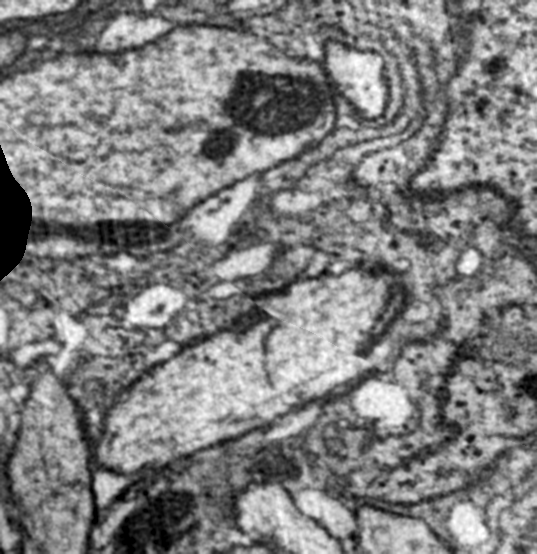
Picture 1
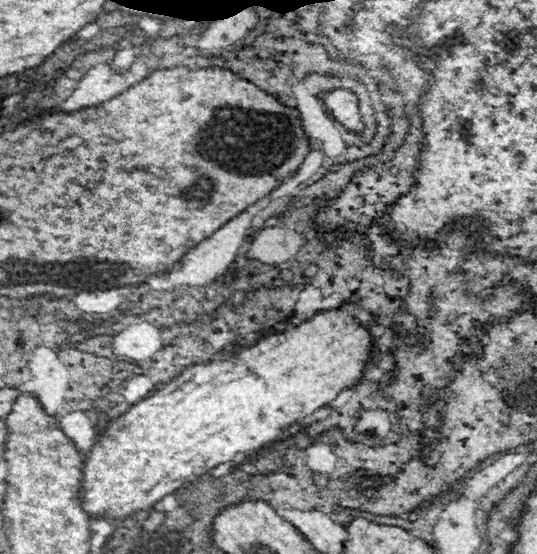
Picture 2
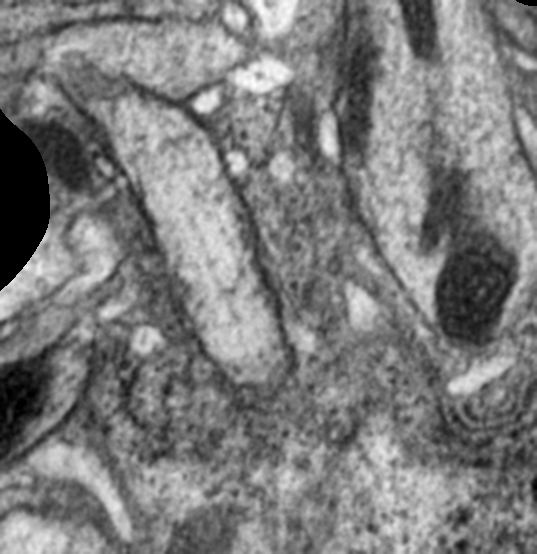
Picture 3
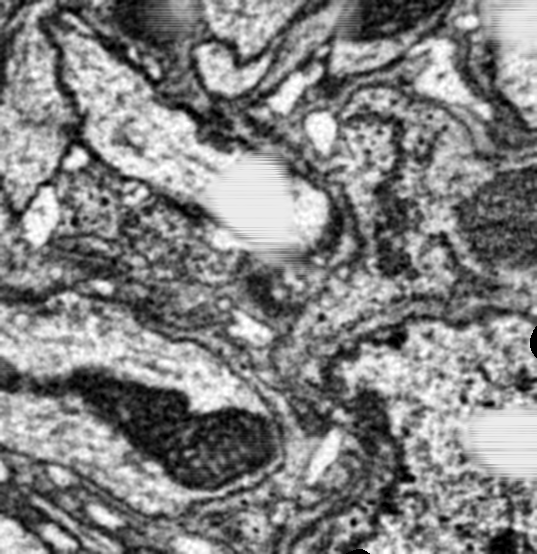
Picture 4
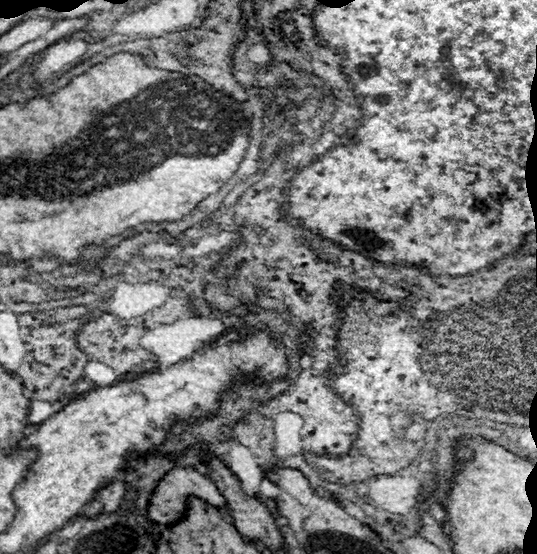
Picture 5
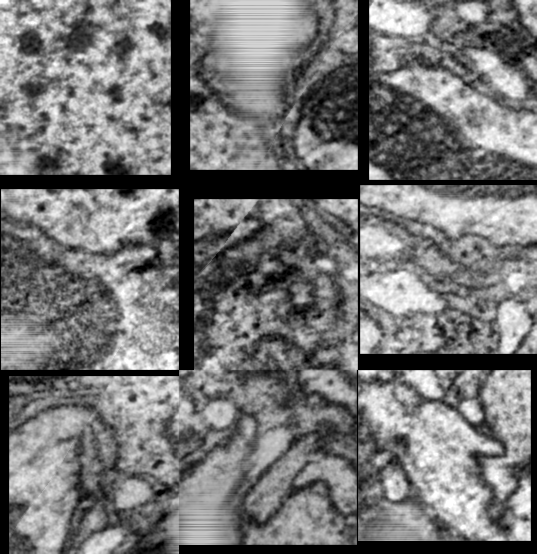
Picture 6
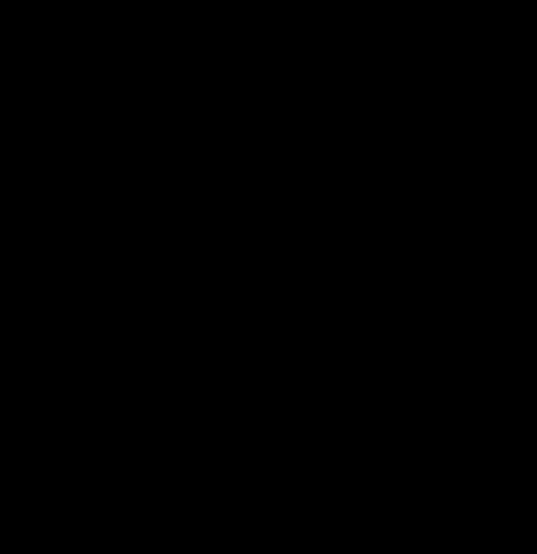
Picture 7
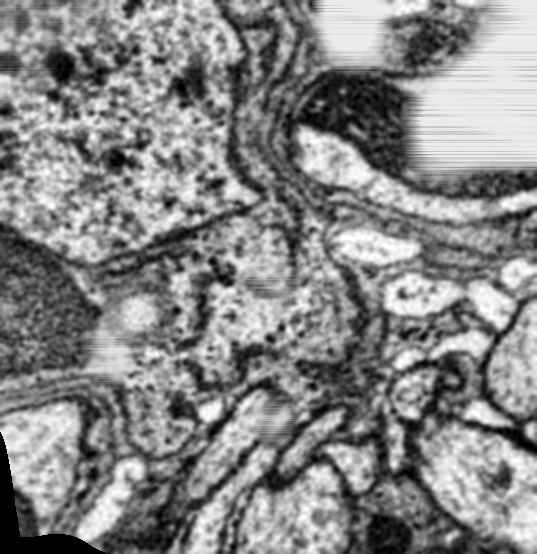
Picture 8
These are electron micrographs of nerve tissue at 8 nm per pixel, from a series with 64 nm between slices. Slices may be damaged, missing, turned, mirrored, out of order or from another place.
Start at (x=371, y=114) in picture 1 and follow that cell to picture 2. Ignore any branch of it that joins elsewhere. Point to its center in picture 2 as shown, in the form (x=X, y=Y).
(x=344, y=105)

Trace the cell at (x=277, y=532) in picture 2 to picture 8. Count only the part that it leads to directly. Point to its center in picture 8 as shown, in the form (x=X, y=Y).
(x=360, y=464)

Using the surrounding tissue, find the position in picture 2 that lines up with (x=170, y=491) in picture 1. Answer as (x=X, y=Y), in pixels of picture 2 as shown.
(x=165, y=524)

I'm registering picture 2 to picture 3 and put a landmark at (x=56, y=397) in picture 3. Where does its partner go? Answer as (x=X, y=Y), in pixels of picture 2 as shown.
(x=389, y=543)

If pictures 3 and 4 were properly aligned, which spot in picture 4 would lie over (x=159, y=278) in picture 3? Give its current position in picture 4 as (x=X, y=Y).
(x=255, y=132)

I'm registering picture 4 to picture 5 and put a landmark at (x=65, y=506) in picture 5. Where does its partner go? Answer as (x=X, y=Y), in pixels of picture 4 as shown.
(x=104, y=59)

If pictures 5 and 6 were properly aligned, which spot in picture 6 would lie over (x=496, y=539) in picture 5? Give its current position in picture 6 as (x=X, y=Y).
(x=19, y=535)

